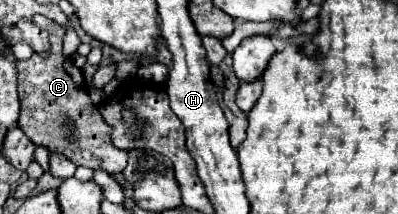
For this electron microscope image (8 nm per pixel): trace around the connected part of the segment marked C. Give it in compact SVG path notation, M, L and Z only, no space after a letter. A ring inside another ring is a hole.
M37 16L33 18L33 22L49 32L51 50L49 54L33 54L29 60L17 62L21 102L19 128L35 146L45 146L49 152L63 154L77 166L105 170L109 176L117 178L117 184L123 188L125 196L133 198L133 186L123 178L123 170L127 166L127 152L117 150L113 146L109 138L109 126L105 126L103 118L93 108L93 102L87 94L83 72L61 54L61 40L65 30L53 20L47 20L45 16Z

